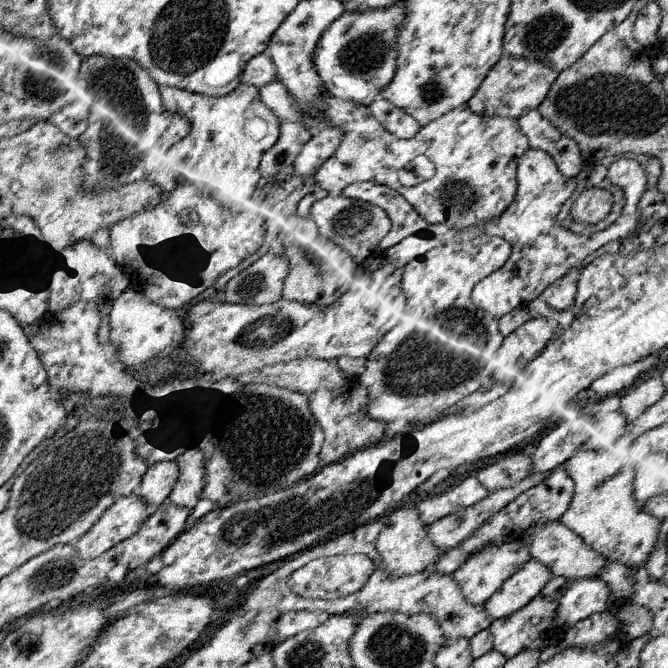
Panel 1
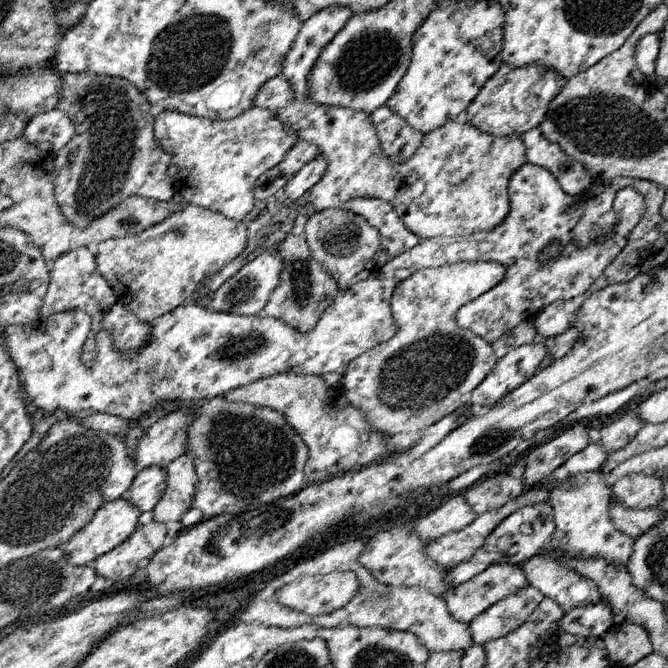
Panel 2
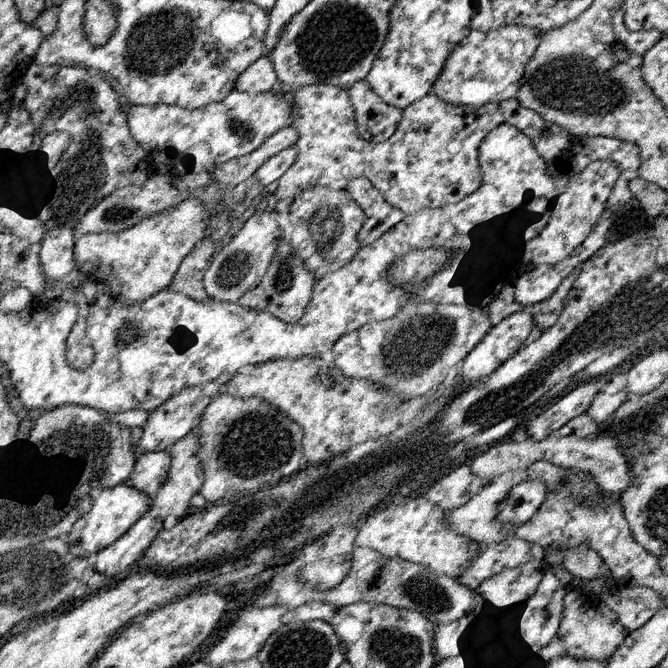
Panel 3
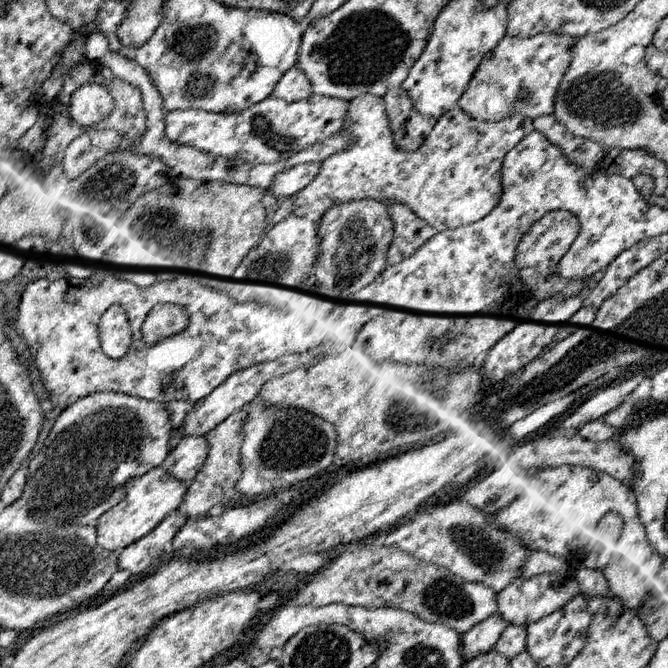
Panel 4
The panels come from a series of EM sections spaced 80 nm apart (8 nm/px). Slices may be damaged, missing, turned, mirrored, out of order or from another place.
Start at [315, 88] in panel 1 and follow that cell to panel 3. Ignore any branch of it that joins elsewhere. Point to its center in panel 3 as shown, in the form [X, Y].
[297, 0]

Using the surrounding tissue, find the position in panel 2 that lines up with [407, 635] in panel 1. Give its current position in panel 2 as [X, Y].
[388, 652]

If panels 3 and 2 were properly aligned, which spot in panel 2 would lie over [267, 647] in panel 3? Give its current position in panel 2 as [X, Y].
[263, 665]

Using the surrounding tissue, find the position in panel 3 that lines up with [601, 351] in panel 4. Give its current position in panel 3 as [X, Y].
[578, 352]

